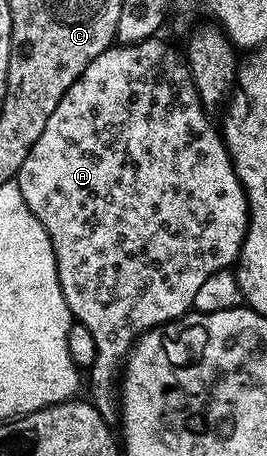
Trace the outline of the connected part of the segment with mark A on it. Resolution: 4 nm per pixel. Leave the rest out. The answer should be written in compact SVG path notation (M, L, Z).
M161 38L152 40L144 40L138 44L117 44L112 48L103 50L103 54L99 54L99 58L95 58L95 62L91 62L87 66L87 70L83 70L83 74L75 83L67 90L67 94L63 94L63 98L59 102L59 106L55 106L55 110L51 114L51 118L47 118L47 126L43 126L43 134L39 134L39 142L35 142L35 146L31 146L31 154L27 154L27 162L23 162L23 166L17 171L16 182L19 190L23 194L23 202L27 202L27 206L31 210L31 214L35 214L35 218L39 218L39 222L43 226L43 230L47 230L47 234L51 238L51 246L55 254L55 262L57 263L57 273L59 274L59 286L63 290L63 298L67 302L67 306L71 310L74 321L83 326L87 326L87 330L91 330L91 335L95 337L95 362L87 372L87 388L89 384L90 403L93 403L99 414L105 421L114 423L120 417L120 391L119 377L123 365L128 357L129 351L133 349L134 344L144 332L149 332L153 328L157 328L161 324L169 324L172 320L178 320L186 312L190 311L195 302L195 293L199 291L199 286L203 286L203 281L211 278L211 274L215 274L221 268L232 269L238 263L241 255L241 247L245 241L247 234L247 226L249 225L249 203L245 197L243 186L239 182L239 178L233 169L233 163L229 157L229 151L225 148L225 142L220 131L213 129L210 113L206 112L201 105L199 94L195 90L195 82L189 73L189 65L180 51L176 52L169 44L164 44Z

